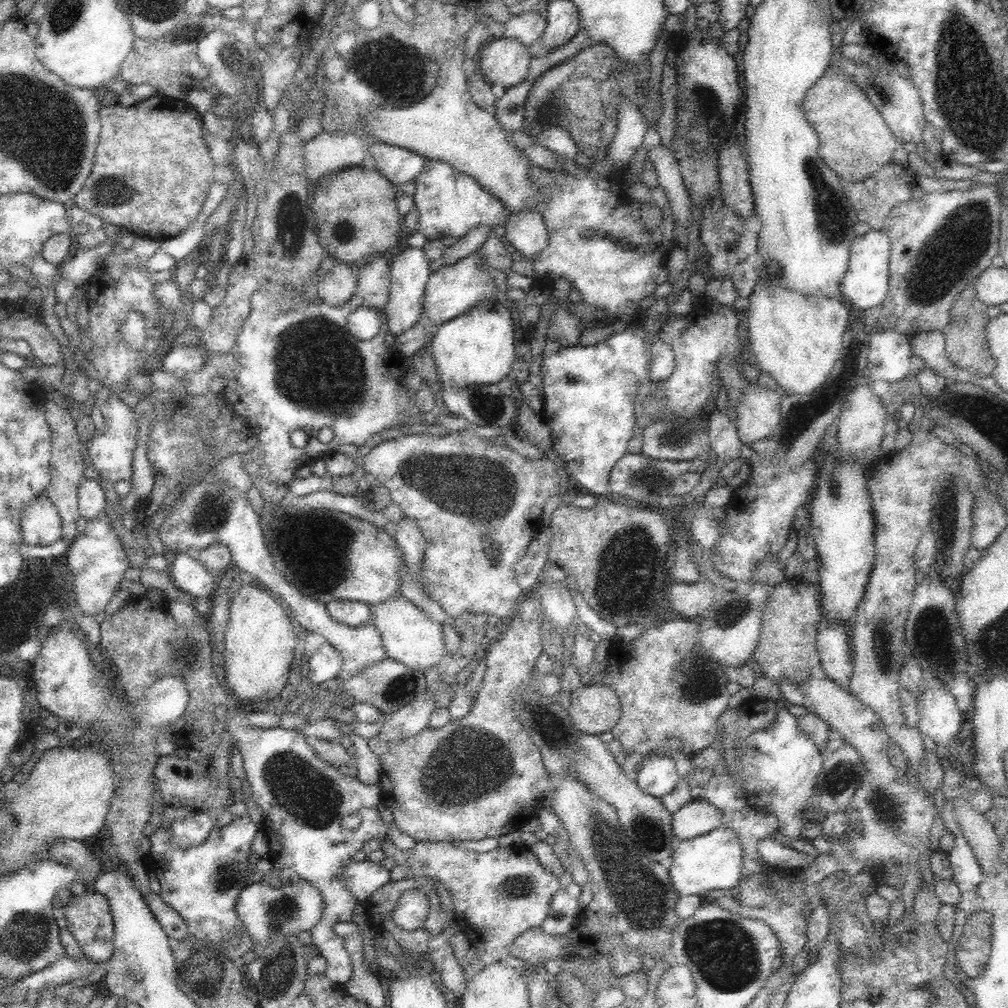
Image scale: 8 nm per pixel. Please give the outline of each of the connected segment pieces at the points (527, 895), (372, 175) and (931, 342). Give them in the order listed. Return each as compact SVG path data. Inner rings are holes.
M417 842L412 850L402 851L393 848L390 852L396 863L406 863L416 869L417 876L426 875L435 884L442 885L450 891L454 902L454 918L462 932L468 937L469 943L474 947L474 958L464 968L466 982L471 976L480 972L484 966L498 961L509 961L509 944L523 932L531 928L538 928L541 922L550 917L551 901L554 894L561 887L558 876L548 872L536 857L532 848L518 845L515 847L493 849L488 852L475 852L465 848L453 846L447 842Z
M355 167L332 173L315 186L314 204L310 205L315 216L315 231L320 246L329 256L342 264L359 266L359 280L355 294L363 300L363 306L382 309L388 298L391 282L390 261L384 259L384 252L399 243L403 236L403 218L397 209L397 193L395 186L384 179L376 170Z
M942 331L923 332L910 337L912 348L918 358L922 358L926 366L945 378L956 376L956 366L952 365L943 355L945 351L945 336Z

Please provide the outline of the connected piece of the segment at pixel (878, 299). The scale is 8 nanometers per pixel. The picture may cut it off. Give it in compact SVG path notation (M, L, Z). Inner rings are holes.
M870 230L866 236L858 236L850 248L848 271L842 280L840 292L854 307L868 310L882 303L889 288L889 258L891 252L890 237L882 230Z

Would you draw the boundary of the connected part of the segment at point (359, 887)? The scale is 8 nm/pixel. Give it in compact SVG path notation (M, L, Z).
M369 858L363 861L350 860L350 864L344 870L344 881L348 885L348 890L352 891L360 903L390 881L390 870Z

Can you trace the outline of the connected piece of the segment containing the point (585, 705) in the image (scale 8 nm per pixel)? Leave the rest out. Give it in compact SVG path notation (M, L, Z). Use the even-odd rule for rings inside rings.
M586 681L571 693L567 711L580 732L599 736L616 726L621 705L618 696L608 686L594 686Z

